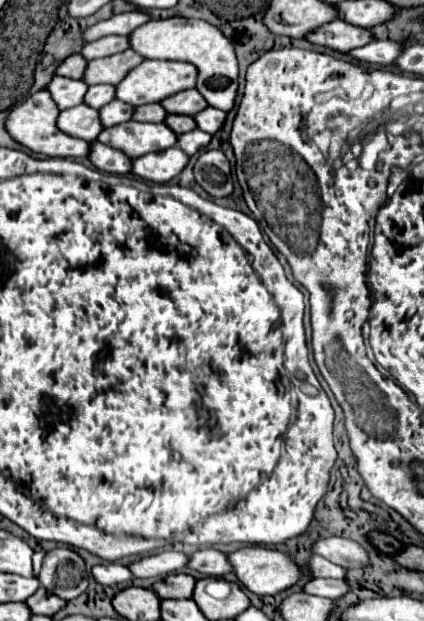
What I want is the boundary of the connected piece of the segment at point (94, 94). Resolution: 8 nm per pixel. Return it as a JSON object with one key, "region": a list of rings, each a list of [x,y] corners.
{"region":[[[110,84],[88,86],[88,92],[84,96],[84,104],[92,106],[94,110],[100,110],[100,106],[108,104],[110,100],[114,100],[114,86],[110,86]]]}

